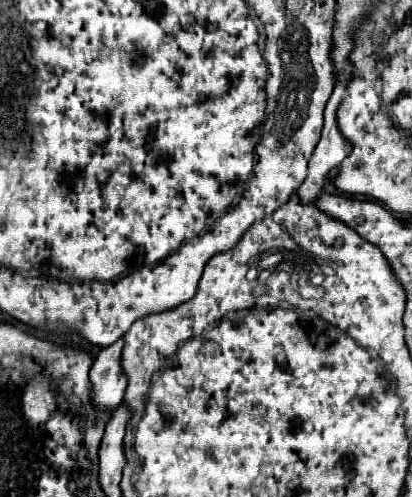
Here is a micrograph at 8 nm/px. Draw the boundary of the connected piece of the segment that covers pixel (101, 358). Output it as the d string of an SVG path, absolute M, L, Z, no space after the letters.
M117 340L115 344L103 348L99 356L95 358L89 378L93 382L93 404L97 410L109 410L113 412L115 406L123 400L125 388L127 388L127 376L121 368L121 350L123 340Z

